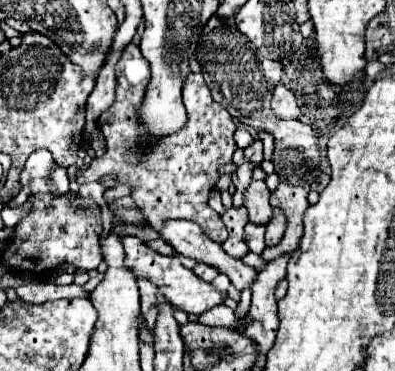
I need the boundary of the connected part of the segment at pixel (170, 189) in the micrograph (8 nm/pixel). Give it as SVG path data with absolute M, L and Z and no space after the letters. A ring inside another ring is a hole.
M126 46L124 54L122 54L122 58L118 62L116 102L114 102L114 106L106 114L102 114L102 122L98 122L100 132L106 138L106 144L108 144L106 152L100 158L94 158L90 168L84 170L84 174L76 182L82 186L82 184L88 184L88 182L100 182L106 176L114 176L118 182L134 182L136 188L132 190L132 198L134 198L136 206L140 208L140 212L144 214L144 218L150 218L150 222L162 222L162 218L190 220L190 222L196 222L206 232L206 236L210 236L214 242L222 244L226 240L226 228L222 226L220 216L208 206L208 194L210 194L210 190L214 188L214 184L216 184L216 180L220 176L218 174L218 166L230 162L234 150L238 148L236 142L232 140L234 130L236 130L236 120L230 116L230 112L222 104L218 104L212 98L212 94L210 94L202 74L200 72L190 72L182 90L182 98L187 110L188 121L178 132L166 134L166 136L156 138L154 142L150 142L144 136L146 126L138 118L138 110L140 110L144 94L146 94L148 82L150 82L150 66L148 66L146 58L138 50L132 50L130 56L128 56L128 46ZM130 156L134 156L138 162L130 162L128 160Z

